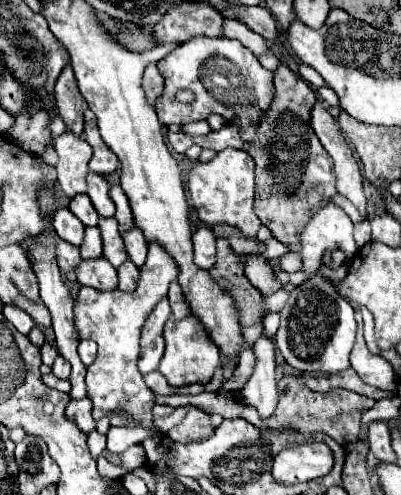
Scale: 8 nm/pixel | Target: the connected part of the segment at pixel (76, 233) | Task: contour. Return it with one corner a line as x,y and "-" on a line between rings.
67,208
55,210
55,214
53,214
53,228
55,228
57,236
67,240
69,244
73,244
73,246
81,244
85,226
83,226
81,220
77,220
77,216
71,210
67,210

